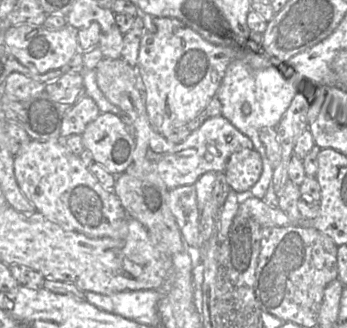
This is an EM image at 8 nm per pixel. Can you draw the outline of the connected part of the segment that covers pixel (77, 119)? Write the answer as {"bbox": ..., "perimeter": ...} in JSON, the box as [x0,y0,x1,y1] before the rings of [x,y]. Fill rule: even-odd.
{"bbox":[60,95,101,139],"perimeter":[[[84,95],[65,113],[60,129],[61,139],[82,135],[86,126],[101,114],[95,101]]]}

